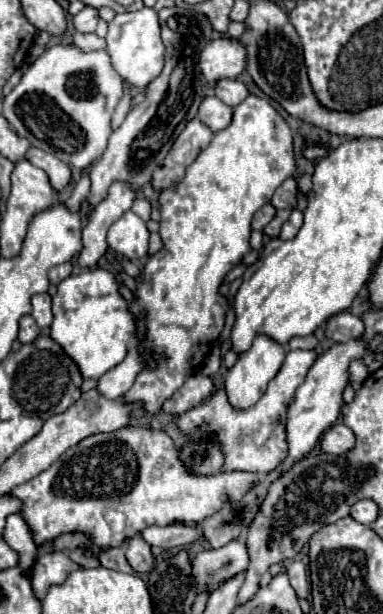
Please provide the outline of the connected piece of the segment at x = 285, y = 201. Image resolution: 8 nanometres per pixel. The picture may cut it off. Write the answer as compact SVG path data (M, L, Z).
M287 178L273 194L271 198L271 204L277 208L277 210L291 210L291 208L297 208L297 182L295 178Z

